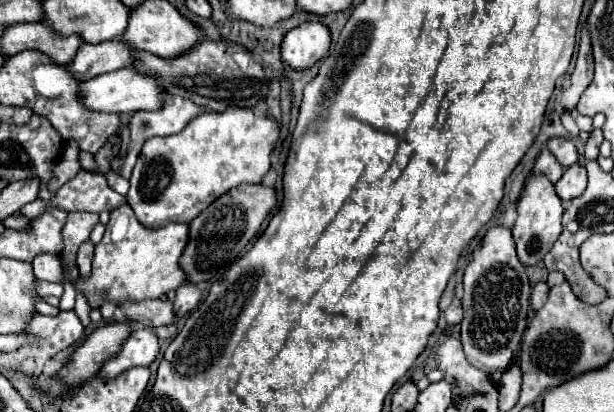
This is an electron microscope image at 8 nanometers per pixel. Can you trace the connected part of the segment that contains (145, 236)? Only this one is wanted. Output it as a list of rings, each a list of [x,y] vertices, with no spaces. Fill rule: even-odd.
[[[129,205],[117,207],[115,211],[111,211],[111,219],[101,243],[95,247],[91,277],[87,281],[77,279],[73,281],[73,285],[87,295],[91,307],[101,307],[103,297],[111,299],[113,303],[119,303],[123,299],[157,299],[187,283],[187,275],[183,275],[179,267],[179,255],[183,255],[183,247],[187,247],[187,235],[189,225],[185,223],[171,223],[161,229],[149,229],[141,227]],[[119,216],[129,220],[127,233],[122,239],[111,239],[113,223]]]

